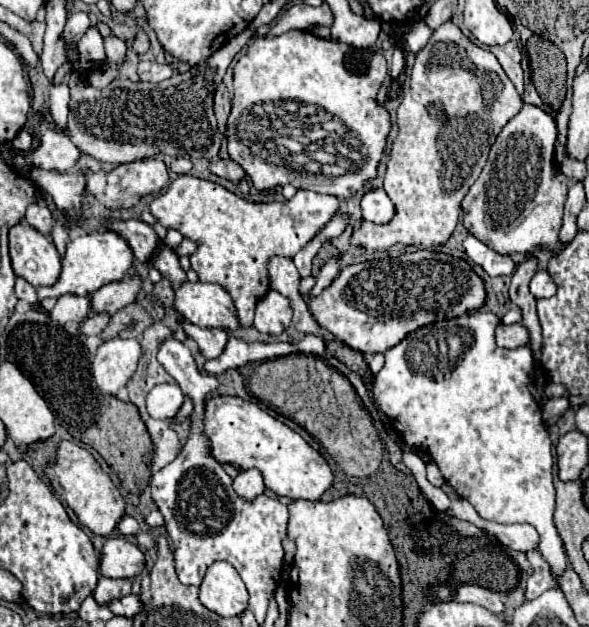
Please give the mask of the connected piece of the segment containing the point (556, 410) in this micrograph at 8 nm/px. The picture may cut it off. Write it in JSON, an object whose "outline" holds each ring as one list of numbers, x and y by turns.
{"outline":[[552,398,546,400,546,404,542,406,542,418,546,425,556,424,560,418,568,410,568,398]]}

